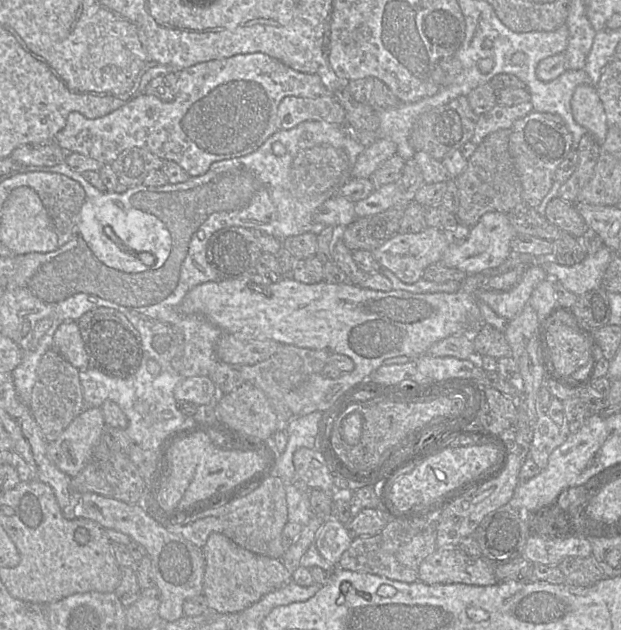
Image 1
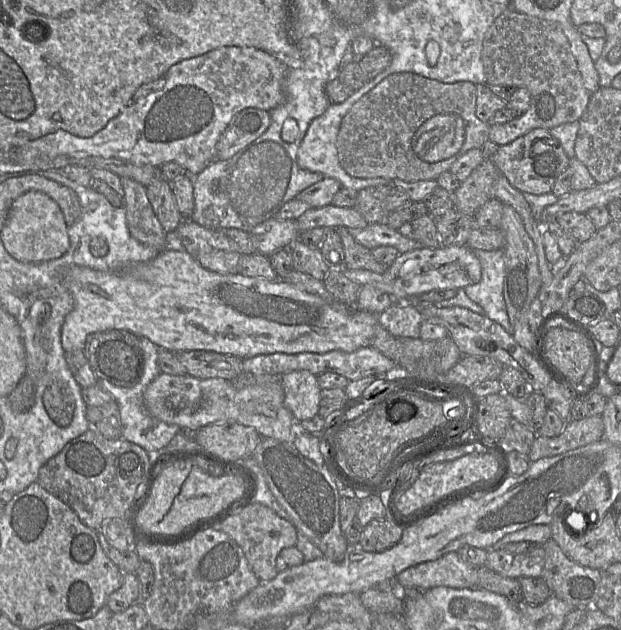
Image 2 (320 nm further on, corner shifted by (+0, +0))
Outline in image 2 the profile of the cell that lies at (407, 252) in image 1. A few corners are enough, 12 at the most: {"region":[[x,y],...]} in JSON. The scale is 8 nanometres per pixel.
{"region":[[385,222],[353,230],[355,239],[373,250],[392,246],[400,254],[422,245]]}

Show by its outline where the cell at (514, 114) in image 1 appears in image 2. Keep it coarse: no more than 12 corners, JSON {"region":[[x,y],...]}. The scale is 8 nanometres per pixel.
{"region":[[511,8],[486,32],[486,84],[530,107],[490,125],[509,144],[579,121],[592,95],[561,26]]}

